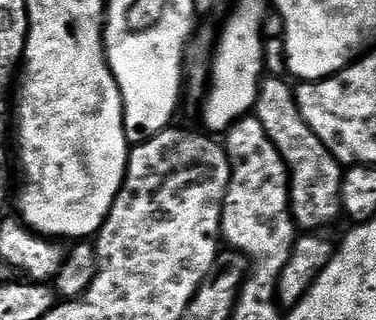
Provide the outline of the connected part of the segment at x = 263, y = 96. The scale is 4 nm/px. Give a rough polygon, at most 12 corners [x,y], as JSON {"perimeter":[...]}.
{"perimeter":[[282,78],[253,113],[290,170],[290,212],[322,232],[342,208],[344,167],[308,128]]}

